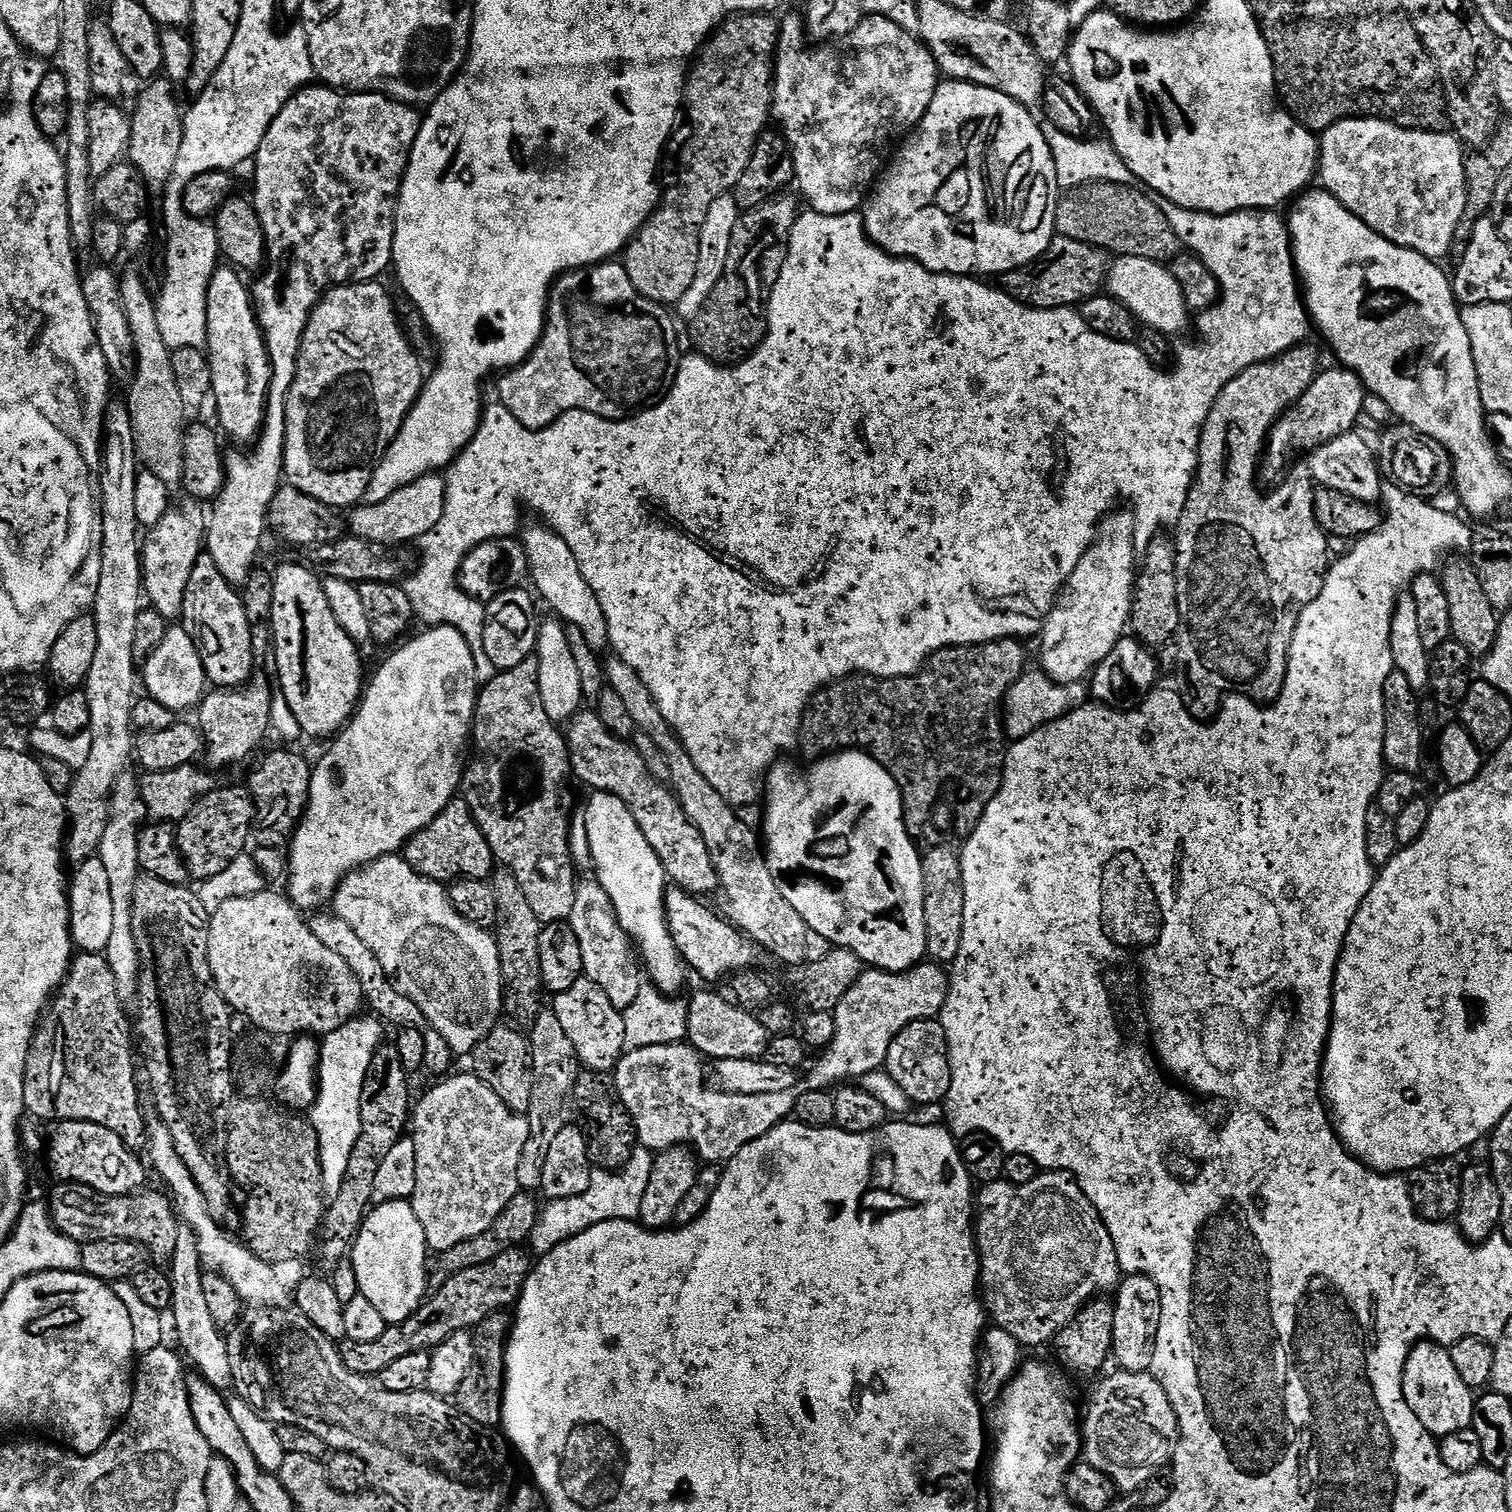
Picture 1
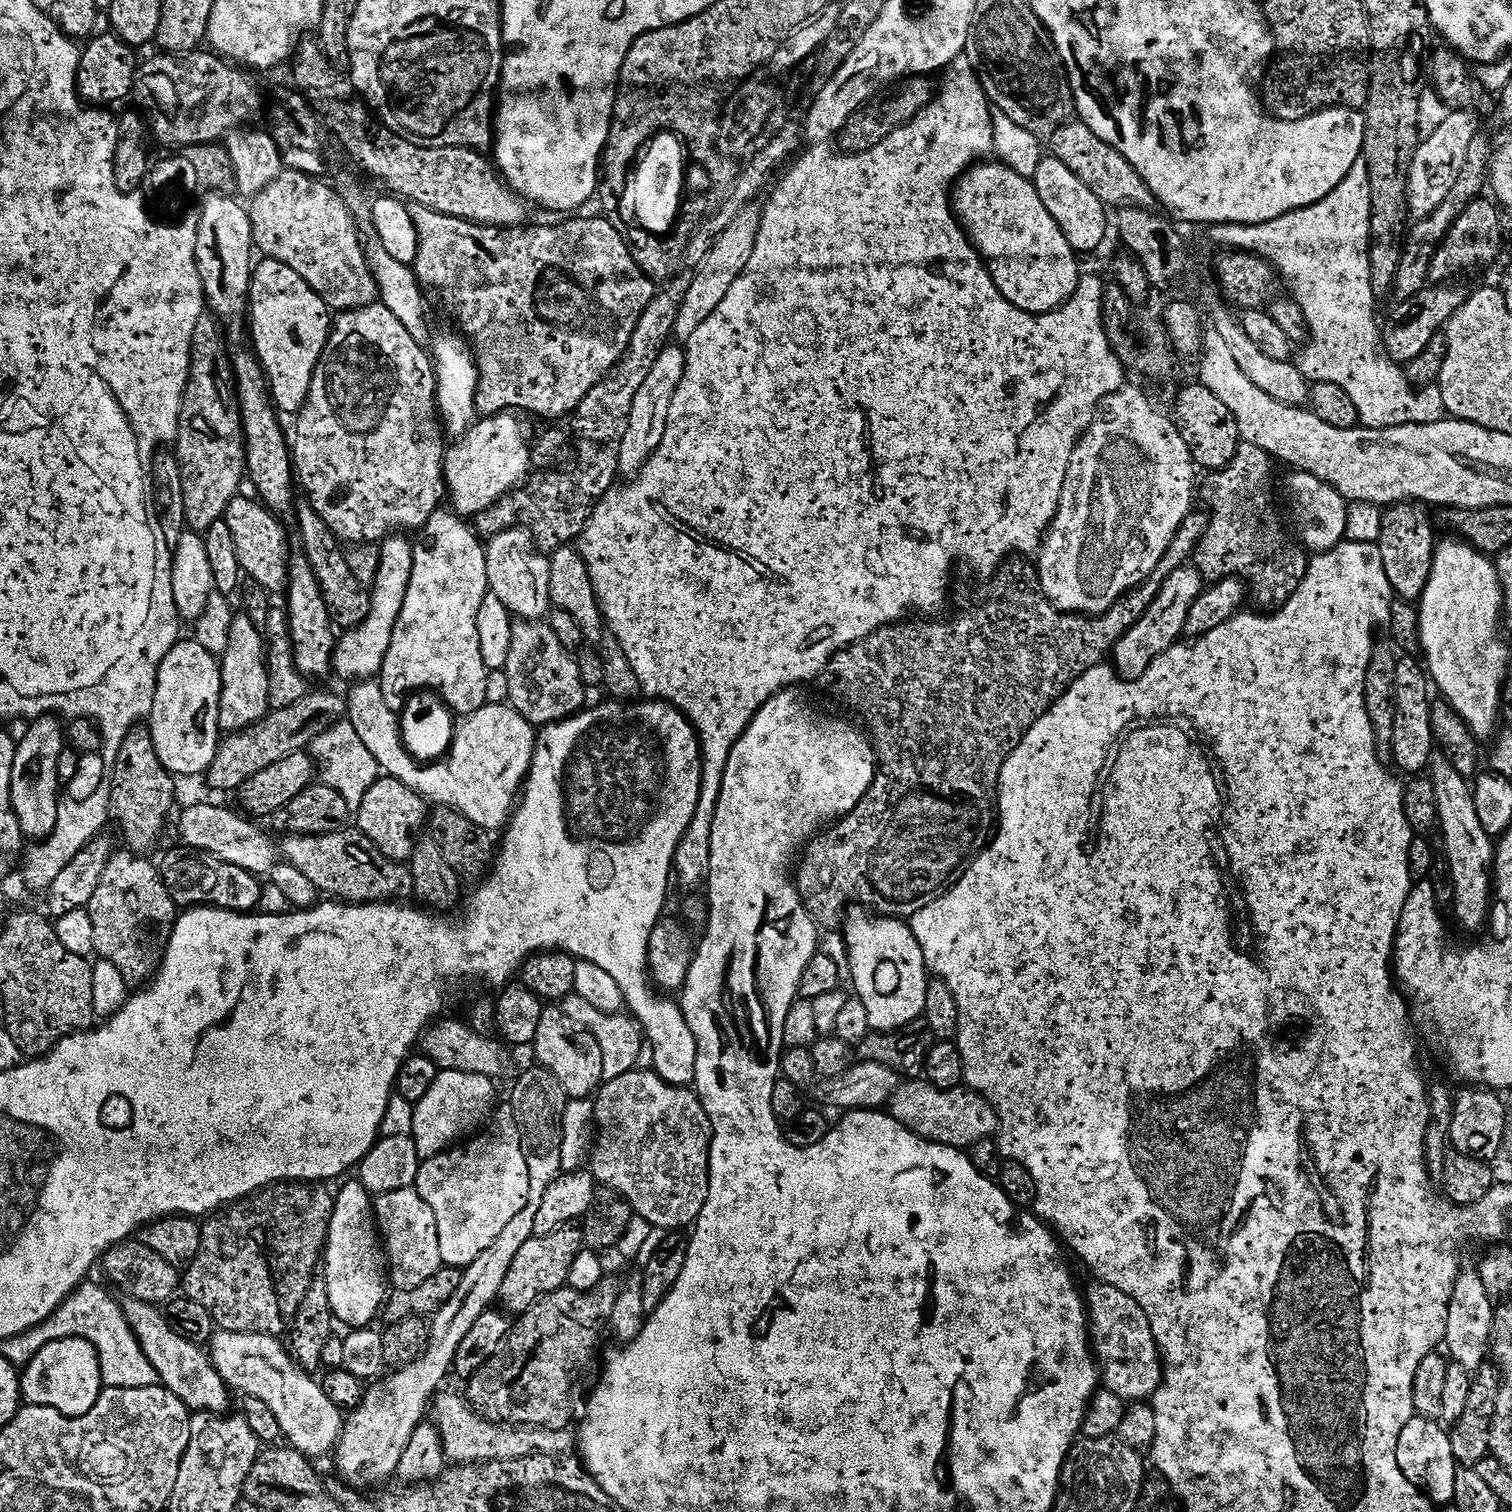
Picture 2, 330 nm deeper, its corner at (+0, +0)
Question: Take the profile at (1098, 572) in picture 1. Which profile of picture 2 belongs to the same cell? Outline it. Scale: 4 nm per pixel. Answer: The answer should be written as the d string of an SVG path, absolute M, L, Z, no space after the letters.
M1125 386L1107 396L1101 402L1092 425L1084 431L1080 441L1076 443L1076 449L1070 462L1070 470L1066 474L1066 482L1062 486L1060 505L1038 553L1040 588L1046 598L1050 598L1053 606L1060 609L1061 612L1099 614L1107 612L1119 600L1127 596L1133 588L1139 588L1142 581L1146 580L1148 575L1158 566L1158 562L1162 562L1162 558L1166 554L1170 542L1178 534L1182 522L1188 517L1188 513L1193 511L1192 495L1196 492L1196 472L1198 473L1197 465L1193 461L1190 446L1186 446L1186 438L1181 434L1179 424L1169 413L1167 416L1142 389Z

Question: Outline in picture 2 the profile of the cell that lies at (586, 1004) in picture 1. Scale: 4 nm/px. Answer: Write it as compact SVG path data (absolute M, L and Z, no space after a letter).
M560 1006L545 1007L538 1022L534 1051L536 1051L535 1063L541 1068L549 1068L560 1079L562 1086L573 1100L591 1097L604 1080L602 1050L598 1042L591 1033L578 1028L563 1013Z

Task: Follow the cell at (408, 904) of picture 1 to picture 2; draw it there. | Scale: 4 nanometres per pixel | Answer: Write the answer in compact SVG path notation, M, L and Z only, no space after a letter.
M216 804L190 805L180 816L180 836L184 839L181 841L187 847L214 854L234 866L242 866L242 870L247 872L271 873L272 868L278 863L277 841L272 841L256 825L259 823L245 818L239 811L236 812L231 812L228 808L219 808Z

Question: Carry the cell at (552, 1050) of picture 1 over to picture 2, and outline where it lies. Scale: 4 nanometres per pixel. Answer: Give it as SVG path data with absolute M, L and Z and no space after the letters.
M531 1067L521 1074L510 1104L511 1111L516 1114L516 1124L520 1127L526 1166L530 1166L530 1198L526 1207L508 1223L506 1230L494 1238L494 1246L478 1254L478 1258L463 1269L464 1277L458 1290L454 1290L454 1298L450 1298L450 1302L446 1302L442 1310L431 1317L429 1344L423 1355L411 1364L397 1367L391 1373L393 1376L389 1375L383 1381L385 1384L381 1388L369 1387L364 1401L347 1417L340 1443L334 1449L334 1457L336 1468L340 1471L337 1472L339 1479L353 1490L372 1490L368 1488L376 1488L397 1475L411 1435L416 1427L425 1423L430 1403L441 1391L440 1383L447 1378L448 1372L450 1376L453 1371L462 1338L466 1338L474 1322L478 1322L478 1318L482 1318L482 1314L497 1303L502 1282L506 1282L506 1274L518 1250L535 1235L534 1218L538 1217L543 1195L562 1172L562 1118L570 1097L560 1079L549 1068Z

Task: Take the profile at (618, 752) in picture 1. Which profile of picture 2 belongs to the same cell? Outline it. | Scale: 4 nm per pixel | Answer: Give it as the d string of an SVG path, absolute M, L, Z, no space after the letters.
M517 619L512 625L510 652L506 667L508 674L507 703L533 726L556 724L576 715L585 707L586 685L576 665L577 657L568 653L560 636L548 625L538 620Z

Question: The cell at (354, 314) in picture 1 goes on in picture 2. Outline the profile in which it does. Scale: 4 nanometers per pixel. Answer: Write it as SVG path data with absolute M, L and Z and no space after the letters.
M377 302L335 317L326 350L310 382L308 403L295 420L296 440L294 436L290 451L299 487L304 487L307 503L330 526L337 540L349 540L352 546L383 542L390 533L408 530L404 528L423 528L441 507L440 499L446 496L446 443L438 419L434 361L425 345L410 338L410 330L390 314L386 305Z

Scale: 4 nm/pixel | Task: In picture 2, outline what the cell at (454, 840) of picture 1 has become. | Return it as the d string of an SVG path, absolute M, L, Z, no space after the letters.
M380 778L370 787L359 812L354 816L359 831L364 832L366 838L370 838L370 842L374 842L374 846L386 854L386 858L401 862L411 859L418 837L425 831L429 819L430 808L424 797L410 790L410 786L391 778Z

